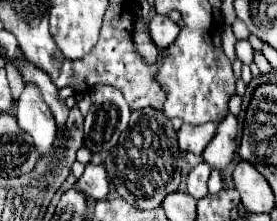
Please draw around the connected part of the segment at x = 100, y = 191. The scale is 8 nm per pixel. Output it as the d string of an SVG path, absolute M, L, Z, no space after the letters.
M87 165L77 179L77 187L91 199L105 199L109 193L109 177L103 165Z

